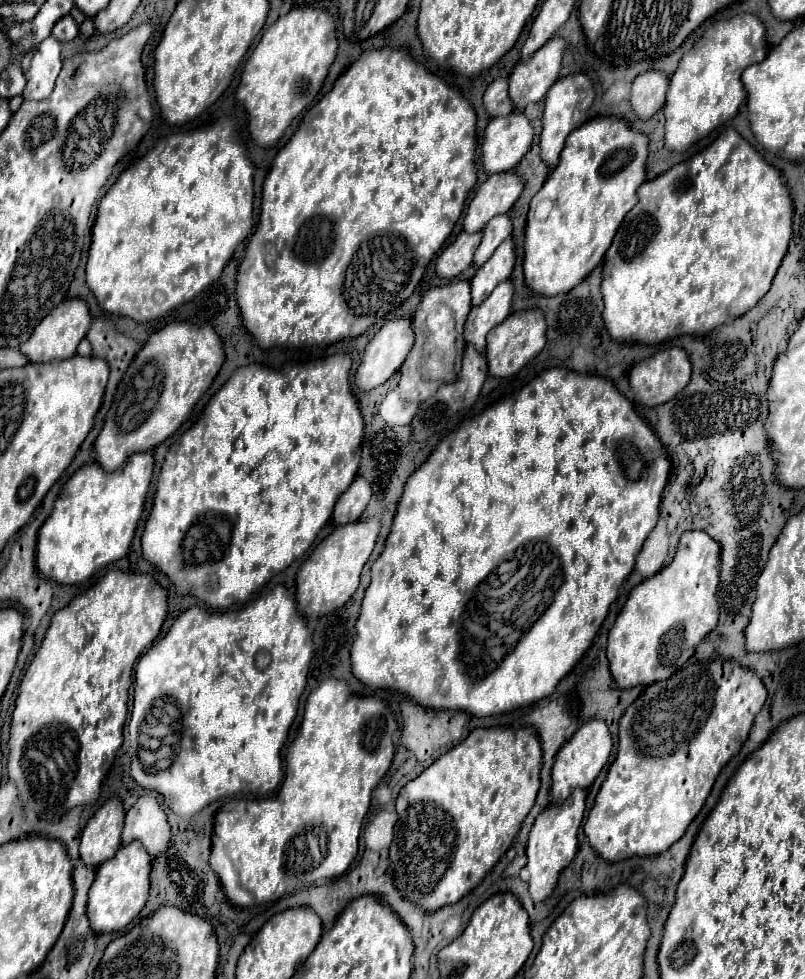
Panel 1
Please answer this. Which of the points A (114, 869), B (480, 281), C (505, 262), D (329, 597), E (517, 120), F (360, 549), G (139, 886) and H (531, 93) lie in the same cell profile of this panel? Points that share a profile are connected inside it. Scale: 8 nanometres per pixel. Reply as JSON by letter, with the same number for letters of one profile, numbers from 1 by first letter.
{"A":1,"B":2,"C":2,"D":3,"E":4,"F":3,"G":1,"H":5}

